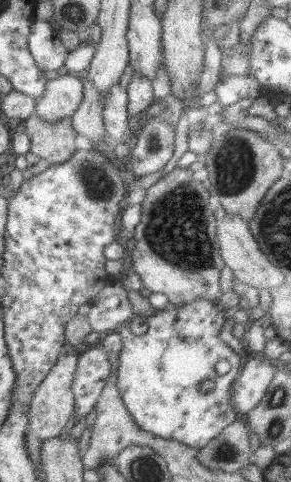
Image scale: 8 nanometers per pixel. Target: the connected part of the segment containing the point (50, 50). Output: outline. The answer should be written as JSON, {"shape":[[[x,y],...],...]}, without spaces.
{"shape":[[[35,19],[30,26],[27,46],[40,70],[60,73],[64,71],[69,51],[52,26],[51,22]]]}

